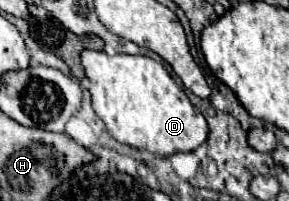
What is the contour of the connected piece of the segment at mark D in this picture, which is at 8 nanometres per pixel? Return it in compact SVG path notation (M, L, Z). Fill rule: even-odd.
M85 49L81 65L89 81L87 89L93 97L93 109L119 143L163 157L179 151L195 151L205 143L209 133L205 117L191 105L187 93L159 61L143 55L109 57L105 51Z

